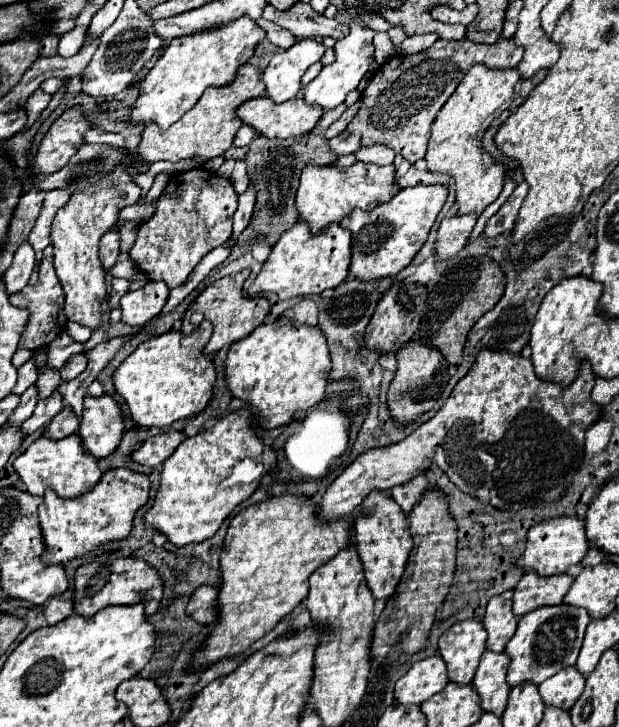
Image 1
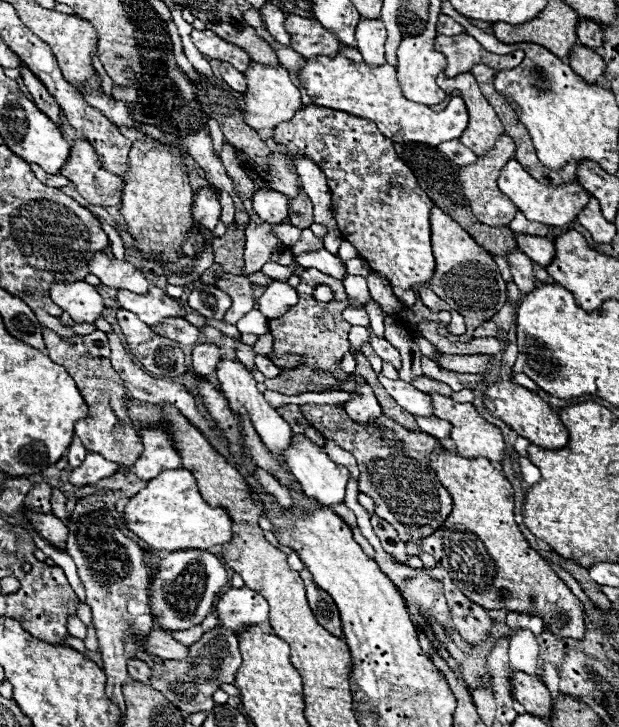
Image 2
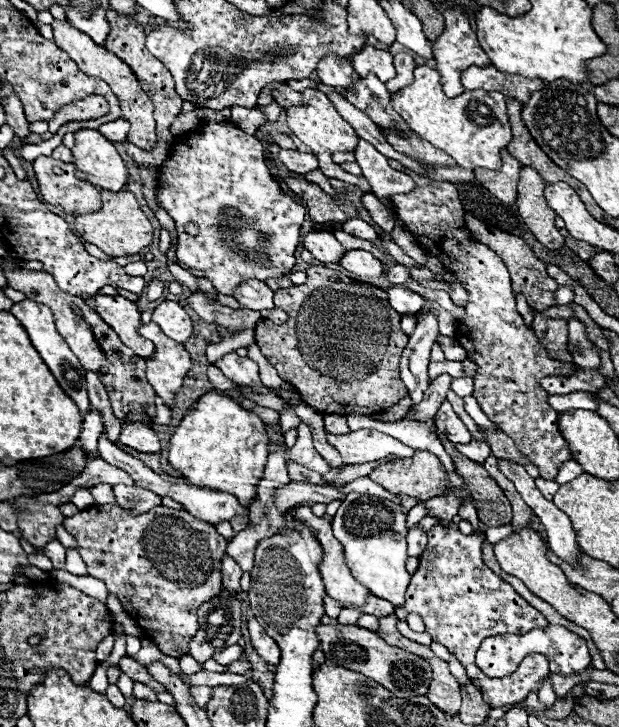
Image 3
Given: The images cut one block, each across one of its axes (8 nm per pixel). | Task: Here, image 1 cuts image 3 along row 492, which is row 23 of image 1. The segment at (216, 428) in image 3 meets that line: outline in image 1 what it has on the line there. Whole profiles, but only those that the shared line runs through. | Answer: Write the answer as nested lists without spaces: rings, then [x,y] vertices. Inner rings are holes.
[[[248,16],[234,20],[222,28],[174,38],[164,50],[164,54],[158,58],[154,68],[140,82],[140,96],[130,106],[128,122],[130,124],[156,122],[164,130],[170,128],[200,100],[206,88],[210,86],[220,88],[232,84],[238,68],[252,58],[256,46],[262,40],[264,30]]]

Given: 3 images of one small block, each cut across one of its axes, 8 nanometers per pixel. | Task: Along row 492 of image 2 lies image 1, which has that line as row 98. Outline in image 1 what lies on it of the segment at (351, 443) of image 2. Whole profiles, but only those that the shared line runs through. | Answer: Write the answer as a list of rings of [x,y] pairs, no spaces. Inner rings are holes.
[[[468,38],[462,40],[438,40],[428,50],[418,54],[394,56],[386,62],[364,90],[364,102],[358,114],[348,124],[346,132],[360,132],[362,146],[384,144],[410,164],[424,158],[432,120],[436,112],[446,104],[448,96],[456,90],[464,74],[474,64],[486,64],[488,68],[510,68],[522,60],[522,48],[512,38],[500,38],[496,44],[476,44]]]

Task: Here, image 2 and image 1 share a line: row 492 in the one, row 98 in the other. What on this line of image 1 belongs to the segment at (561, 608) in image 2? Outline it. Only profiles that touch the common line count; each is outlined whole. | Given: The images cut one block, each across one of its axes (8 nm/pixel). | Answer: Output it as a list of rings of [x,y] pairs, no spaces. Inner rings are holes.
[[[476,64],[458,84],[456,92],[448,98],[444,108],[438,112],[432,124],[432,136],[428,142],[426,162],[430,172],[448,172],[456,180],[456,202],[460,204],[458,214],[476,212],[482,214],[492,204],[504,186],[506,166],[494,162],[494,158],[482,148],[482,138],[490,122],[502,114],[514,98],[514,86],[520,80],[518,68],[486,68]]]

